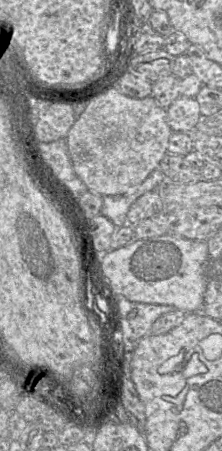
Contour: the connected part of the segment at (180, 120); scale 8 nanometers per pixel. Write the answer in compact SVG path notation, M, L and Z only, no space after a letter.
M180 96L166 109L167 124L175 133L193 131L202 119L195 98Z

